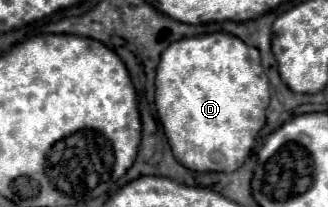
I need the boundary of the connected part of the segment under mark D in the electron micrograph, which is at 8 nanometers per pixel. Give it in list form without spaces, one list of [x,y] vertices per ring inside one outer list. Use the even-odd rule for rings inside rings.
[[[225,32],[173,42],[157,66],[155,106],[175,158],[193,172],[235,172],[265,124],[269,80],[257,48]]]

